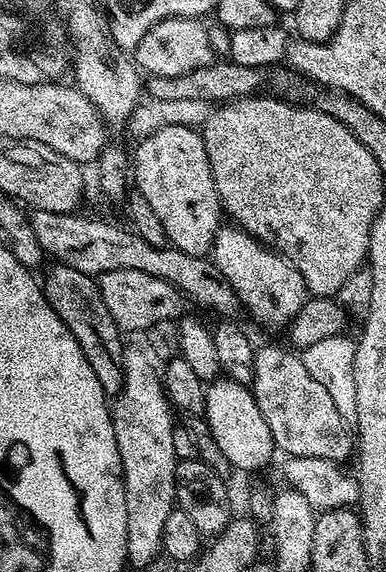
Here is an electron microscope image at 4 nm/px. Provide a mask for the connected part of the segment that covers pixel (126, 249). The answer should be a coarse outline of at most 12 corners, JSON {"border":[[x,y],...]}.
{"border":[[34,209],[54,262],[97,279],[131,268],[229,319],[237,292],[208,256],[148,245],[80,212]]}

